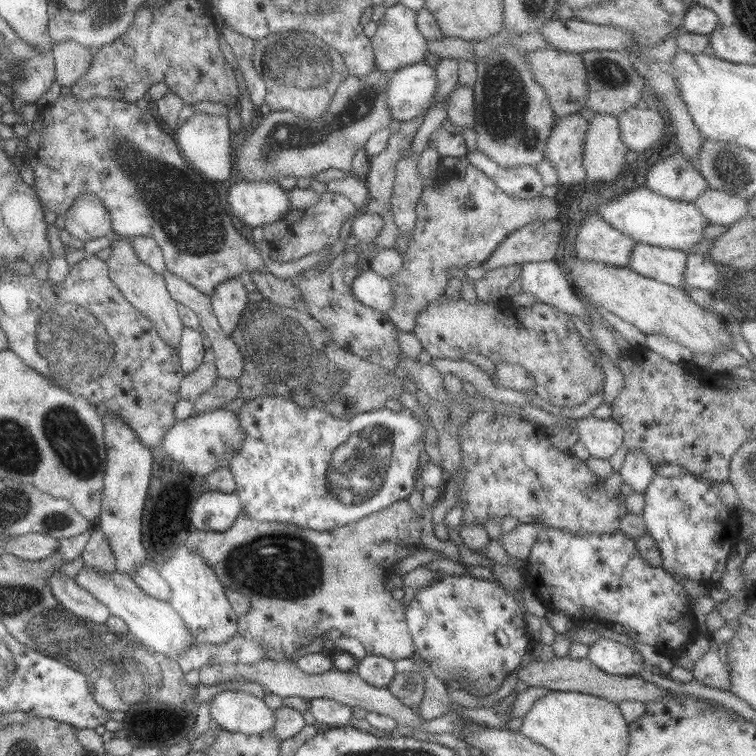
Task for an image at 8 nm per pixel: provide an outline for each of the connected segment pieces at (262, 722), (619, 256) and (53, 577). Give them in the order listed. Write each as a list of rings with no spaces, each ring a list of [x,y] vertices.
[[[223,690],[208,700],[210,720],[221,729],[245,734],[259,734],[273,728],[274,709],[267,708],[262,699],[251,694],[233,690]]]
[[[595,211],[589,212],[577,227],[574,250],[571,252],[582,261],[595,261],[625,267],[636,242],[626,234],[608,225]]]
[[[60,571],[51,572],[47,584],[57,602],[73,616],[103,624],[110,615],[109,609],[95,600],[83,587]]]

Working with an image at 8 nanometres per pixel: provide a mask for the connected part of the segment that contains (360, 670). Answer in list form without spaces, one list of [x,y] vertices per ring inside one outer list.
[[[365,655],[362,659],[357,660],[353,671],[365,683],[377,688],[389,685],[396,674],[393,669],[393,661],[377,655]]]

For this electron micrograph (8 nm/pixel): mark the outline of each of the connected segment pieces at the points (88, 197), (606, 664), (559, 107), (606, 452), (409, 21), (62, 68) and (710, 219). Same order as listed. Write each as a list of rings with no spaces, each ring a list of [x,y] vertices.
[[[79,194],[64,214],[64,229],[72,240],[83,242],[108,236],[112,231],[111,217],[93,194]]]
[[[599,637],[589,646],[586,659],[603,673],[625,677],[638,676],[643,666],[641,653],[635,648],[606,637]]]
[[[550,47],[526,53],[525,62],[533,71],[533,78],[543,87],[550,107],[557,117],[578,113],[579,110],[585,108],[588,93],[587,71],[585,71],[580,54],[571,54],[571,52],[563,52],[563,50]]]
[[[591,415],[570,420],[578,434],[578,441],[595,459],[608,459],[615,450],[623,448],[623,430],[612,419],[600,420]]]
[[[401,3],[386,7],[384,15],[376,23],[376,31],[370,37],[370,46],[375,58],[375,66],[387,76],[403,66],[424,62],[427,57],[425,38],[415,25],[416,10],[407,8]]]
[[[73,39],[55,44],[51,55],[54,60],[54,80],[59,86],[70,87],[81,79],[92,62],[90,49]]]
[[[706,188],[691,204],[703,214],[708,224],[729,226],[746,216],[747,199],[722,190]]]

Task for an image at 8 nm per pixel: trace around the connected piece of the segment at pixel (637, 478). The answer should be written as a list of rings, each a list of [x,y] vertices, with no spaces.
[[[631,449],[625,454],[625,460],[618,473],[623,483],[628,484],[633,491],[642,492],[653,479],[654,466],[643,451]]]

